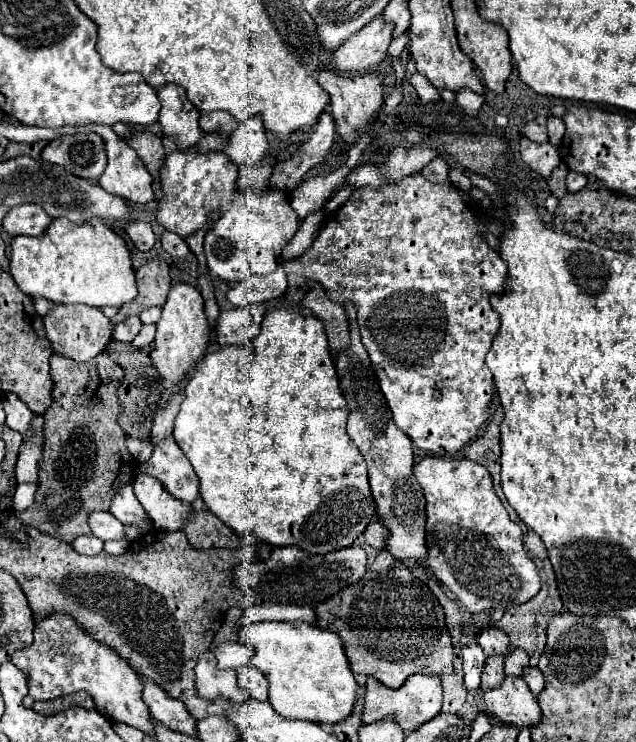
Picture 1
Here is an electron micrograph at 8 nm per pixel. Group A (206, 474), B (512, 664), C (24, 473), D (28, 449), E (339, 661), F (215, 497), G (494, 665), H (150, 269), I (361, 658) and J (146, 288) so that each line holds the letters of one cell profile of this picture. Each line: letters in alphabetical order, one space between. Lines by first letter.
A F
B
C D
E
G
H J
I

